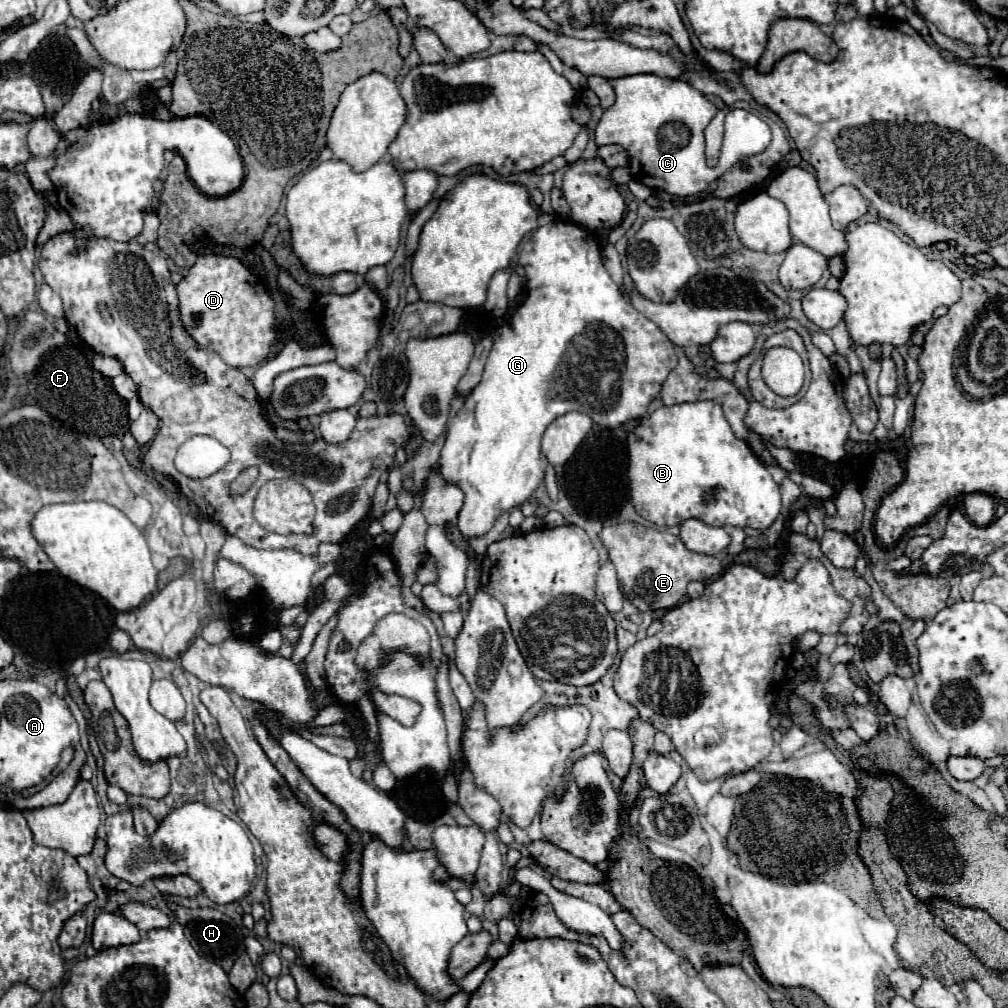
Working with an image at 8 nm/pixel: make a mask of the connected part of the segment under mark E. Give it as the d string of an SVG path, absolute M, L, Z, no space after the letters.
M631 521L603 527L599 539L609 551L609 561L615 565L625 599L629 599L639 611L673 609L687 595L687 585L691 581L707 581L719 577L723 571L719 557L693 553L677 535Z

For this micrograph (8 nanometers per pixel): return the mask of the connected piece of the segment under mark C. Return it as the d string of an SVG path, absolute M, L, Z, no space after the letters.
M629 75L609 83L617 99L595 129L597 145L621 145L629 153L633 179L651 189L663 189L679 197L703 193L717 179L715 167L707 167L703 153L703 131L715 117L715 105L685 79Z

